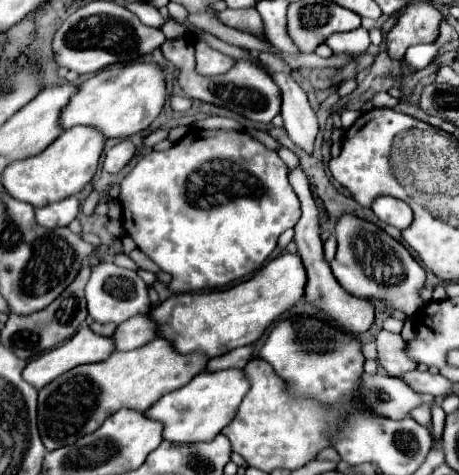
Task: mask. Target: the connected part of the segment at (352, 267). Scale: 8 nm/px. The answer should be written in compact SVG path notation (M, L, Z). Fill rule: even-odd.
M345 214L337 222L335 238L339 246L331 262L331 270L337 282L351 296L363 300L379 300L379 312L391 308L391 310L401 310L407 316L415 316L425 306L425 300L421 300L419 294L425 286L425 270L413 260L413 256L401 242L393 240L375 224L359 220L349 214ZM367 272L371 272L371 276Z

